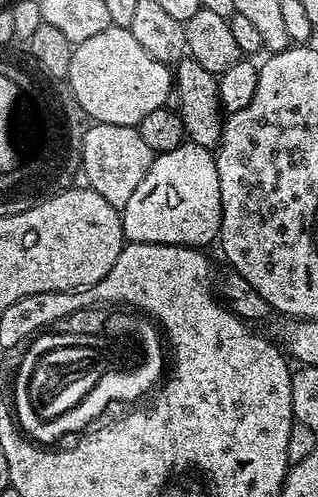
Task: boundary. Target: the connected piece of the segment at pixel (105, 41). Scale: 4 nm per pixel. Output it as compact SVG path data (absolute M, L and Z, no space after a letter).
M108 28L100 31L100 35L92 35L92 39L84 39L74 46L72 63L68 67L65 80L70 81L68 91L84 107L87 118L94 123L116 123L117 125L137 126L144 119L144 115L163 108L166 101L172 97L172 69L171 66L160 63L136 43L129 29Z

